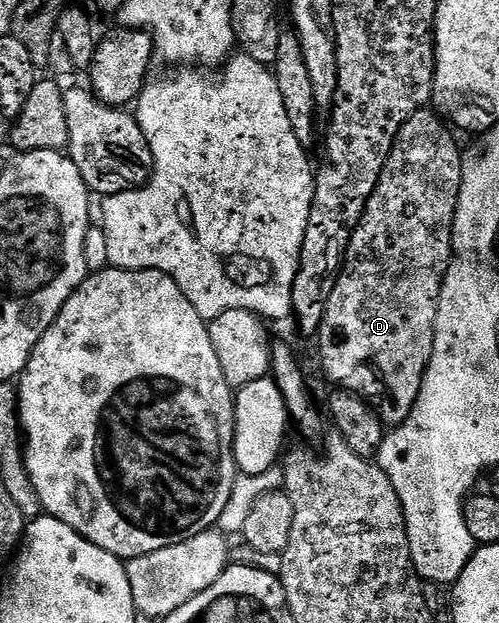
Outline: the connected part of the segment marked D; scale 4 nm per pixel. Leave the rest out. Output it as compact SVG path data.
M422 109L407 117L403 129L399 129L395 145L387 157L387 165L379 177L379 185L375 185L375 193L371 193L371 201L367 201L367 209L353 230L353 236L345 249L345 257L341 265L341 276L335 281L335 289L331 289L331 297L327 301L327 313L323 313L321 330L315 336L315 342L321 346L321 363L325 375L342 391L354 391L362 399L369 400L369 404L377 410L377 416L386 428L398 427L415 409L415 401L421 392L425 370L429 368L431 353L435 345L435 317L437 316L437 298L445 280L445 271L449 267L449 260L453 257L453 218L459 201L459 189L463 177L463 154L457 148L458 136L447 126L446 120L438 115L436 110Z

